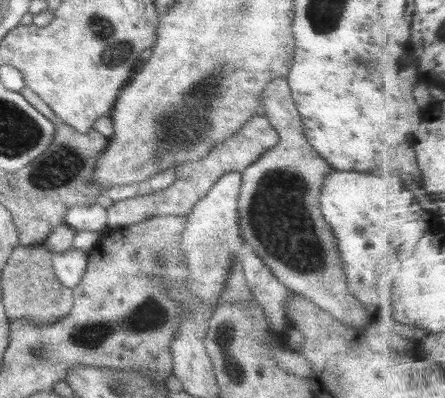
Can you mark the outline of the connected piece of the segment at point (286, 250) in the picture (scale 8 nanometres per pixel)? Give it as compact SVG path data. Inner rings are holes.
M286 78L270 81L262 93L262 114L268 117L269 125L278 133L279 141L275 147L264 151L264 154L246 167L241 175L243 183L239 191L238 224L245 243L263 259L265 265L275 273L275 277L288 287L289 291L310 299L317 307L330 313L334 319L355 329L372 329L371 317L366 307L353 297L348 290L346 277L341 265L341 257L336 244L337 238L319 207L319 196L323 179L335 170L316 151L305 137L305 124L297 111L292 93Z

